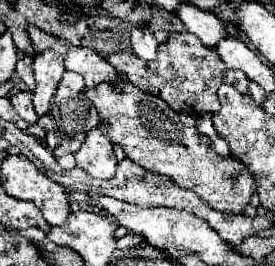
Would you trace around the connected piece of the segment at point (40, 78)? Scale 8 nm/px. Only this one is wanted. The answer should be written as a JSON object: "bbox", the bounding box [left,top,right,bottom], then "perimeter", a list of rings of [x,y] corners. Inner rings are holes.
{"bbox":[33,49,65,115],"perimeter":[[[51,49],[37,53],[33,57],[33,75],[35,75],[35,97],[33,97],[33,105],[35,105],[35,113],[47,115],[49,111],[49,103],[51,97],[61,81],[65,73],[65,65],[63,65],[63,57]]]}

